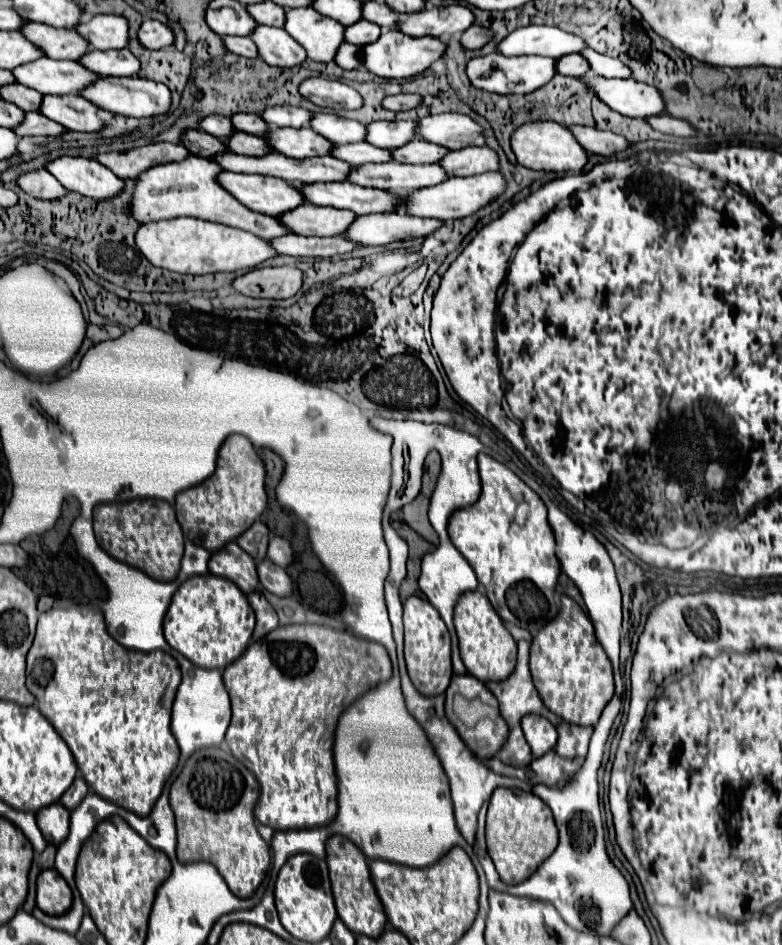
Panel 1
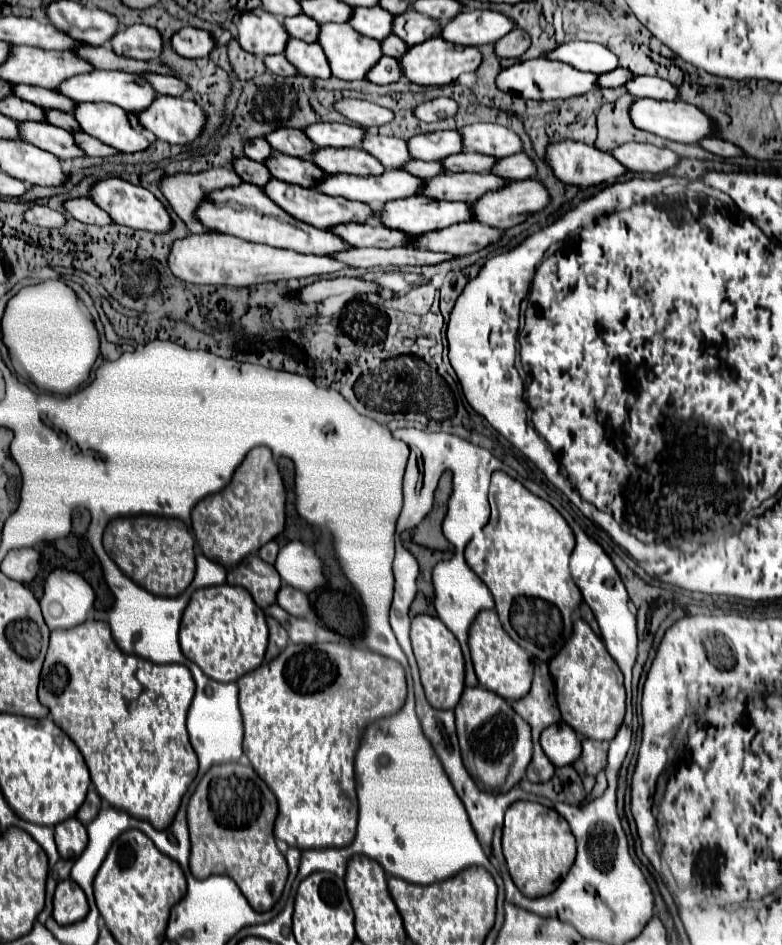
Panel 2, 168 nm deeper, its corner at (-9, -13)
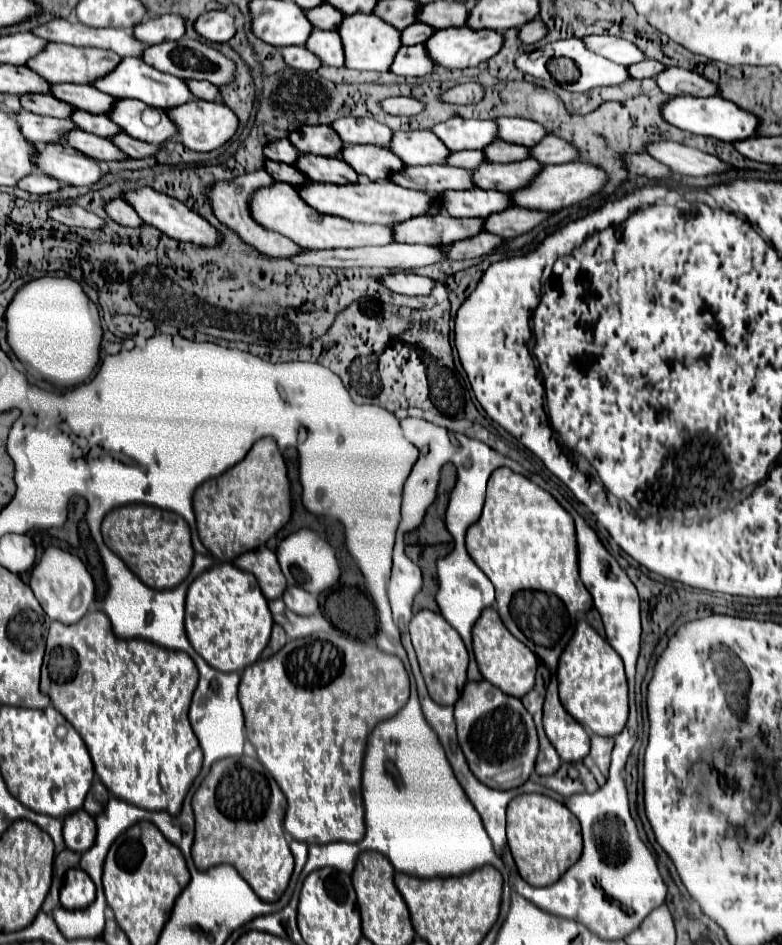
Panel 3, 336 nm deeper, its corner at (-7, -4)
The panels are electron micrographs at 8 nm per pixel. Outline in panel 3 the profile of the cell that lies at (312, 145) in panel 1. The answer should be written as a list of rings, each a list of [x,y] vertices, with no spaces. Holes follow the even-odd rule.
[[[347,145],[341,159],[371,181],[387,181],[393,173],[405,169],[405,163],[391,149],[377,145]]]

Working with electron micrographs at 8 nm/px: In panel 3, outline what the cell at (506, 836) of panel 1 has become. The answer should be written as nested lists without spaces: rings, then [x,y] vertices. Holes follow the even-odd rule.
[[[519,795],[507,807],[507,839],[519,875],[533,887],[547,887],[581,857],[583,839],[579,819],[547,795]]]

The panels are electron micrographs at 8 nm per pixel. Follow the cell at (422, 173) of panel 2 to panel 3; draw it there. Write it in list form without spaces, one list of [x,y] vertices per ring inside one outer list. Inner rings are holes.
[[[457,151],[453,157],[449,157],[447,165],[457,165],[465,169],[477,169],[481,163],[485,163],[487,157],[483,151]]]

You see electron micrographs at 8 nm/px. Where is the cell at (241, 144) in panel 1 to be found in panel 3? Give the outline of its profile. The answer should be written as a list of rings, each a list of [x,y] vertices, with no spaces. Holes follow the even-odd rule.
[[[301,155],[301,161],[297,161],[297,169],[301,169],[305,177],[317,183],[349,185],[349,183],[357,183],[359,177],[357,171],[353,171],[341,157]]]

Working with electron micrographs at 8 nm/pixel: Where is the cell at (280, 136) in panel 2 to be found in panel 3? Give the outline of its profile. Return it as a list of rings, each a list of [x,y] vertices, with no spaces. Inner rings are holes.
[[[305,125],[305,129],[299,129],[297,133],[291,133],[289,139],[301,153],[311,153],[311,155],[321,155],[321,157],[337,157],[343,151],[343,141],[331,129],[329,125]]]

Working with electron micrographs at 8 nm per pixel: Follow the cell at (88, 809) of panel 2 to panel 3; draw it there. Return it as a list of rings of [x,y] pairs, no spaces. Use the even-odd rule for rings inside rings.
[[[95,779],[93,781],[93,787],[89,789],[87,799],[85,799],[85,811],[89,811],[93,817],[97,817],[105,809],[107,801],[109,801],[107,787],[99,779]]]

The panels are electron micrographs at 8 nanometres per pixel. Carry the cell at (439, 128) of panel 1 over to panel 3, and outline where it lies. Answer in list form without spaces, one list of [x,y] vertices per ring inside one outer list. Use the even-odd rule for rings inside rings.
[[[501,117],[497,119],[501,125],[501,139],[513,141],[517,145],[529,145],[535,147],[545,135],[545,127],[537,121],[531,119],[521,119],[521,117]]]

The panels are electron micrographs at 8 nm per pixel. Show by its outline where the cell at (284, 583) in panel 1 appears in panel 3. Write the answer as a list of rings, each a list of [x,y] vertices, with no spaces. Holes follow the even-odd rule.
[[[287,587],[283,593],[283,601],[297,615],[313,615],[319,609],[317,597],[307,593],[305,589],[297,589],[297,587]]]

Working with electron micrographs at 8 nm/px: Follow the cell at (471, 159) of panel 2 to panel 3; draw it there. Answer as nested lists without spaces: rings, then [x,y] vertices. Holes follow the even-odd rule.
[[[495,141],[493,145],[489,145],[489,149],[483,149],[485,153],[489,153],[489,161],[493,163],[513,163],[513,161],[523,161],[529,159],[531,149],[517,145],[517,143],[509,143],[509,141]]]

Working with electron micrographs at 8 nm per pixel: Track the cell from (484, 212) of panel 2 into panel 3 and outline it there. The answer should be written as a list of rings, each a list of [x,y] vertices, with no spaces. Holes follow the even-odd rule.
[[[585,161],[561,163],[559,167],[545,165],[543,171],[539,173],[539,177],[535,177],[529,187],[513,193],[511,197],[513,197],[517,207],[539,209],[539,211],[561,211],[565,207],[571,207],[575,203],[589,199],[591,195],[597,195],[605,187],[607,179],[609,179],[609,175],[605,169],[591,165],[591,163],[585,163]]]

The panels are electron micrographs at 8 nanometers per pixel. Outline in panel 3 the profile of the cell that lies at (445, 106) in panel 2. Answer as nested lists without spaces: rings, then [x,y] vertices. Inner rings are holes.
[[[465,83],[465,85],[455,85],[453,89],[445,91],[443,101],[469,105],[469,103],[479,103],[483,95],[485,95],[485,87],[481,83]]]

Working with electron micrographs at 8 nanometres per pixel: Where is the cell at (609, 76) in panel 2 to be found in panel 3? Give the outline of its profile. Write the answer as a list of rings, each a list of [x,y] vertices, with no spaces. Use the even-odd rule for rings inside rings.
[[[647,59],[647,61],[641,61],[637,65],[631,65],[629,73],[633,73],[635,79],[647,79],[647,77],[657,77],[663,69],[665,69],[665,65],[661,65],[659,61]]]

